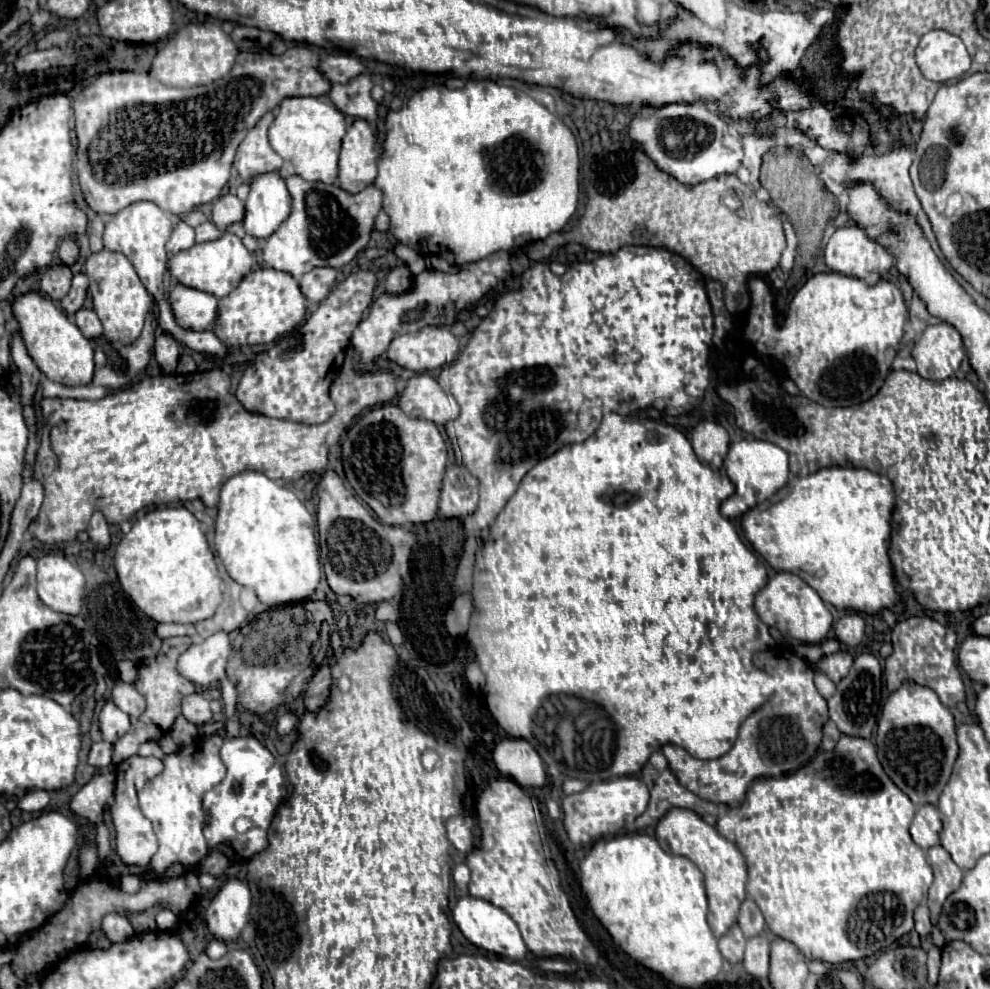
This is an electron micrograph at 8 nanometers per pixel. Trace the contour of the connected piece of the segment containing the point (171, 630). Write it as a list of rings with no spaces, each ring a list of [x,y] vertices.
[[[160,623],[156,627],[156,635],[160,639],[166,639],[166,637],[176,637],[176,635],[186,635],[186,627],[184,625],[178,625],[178,623]]]

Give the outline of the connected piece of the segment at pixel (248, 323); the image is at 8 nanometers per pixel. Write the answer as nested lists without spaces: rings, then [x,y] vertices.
[[[256,269],[250,271],[236,289],[218,301],[216,321],[212,331],[228,347],[242,345],[260,345],[270,343],[276,337],[292,331],[304,321],[306,299],[300,293],[296,279],[288,273],[276,269]]]

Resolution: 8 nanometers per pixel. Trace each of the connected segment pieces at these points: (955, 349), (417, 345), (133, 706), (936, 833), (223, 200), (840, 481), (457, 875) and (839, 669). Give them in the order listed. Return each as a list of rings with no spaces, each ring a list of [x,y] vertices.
[[[948,323],[930,325],[912,349],[912,357],[918,365],[918,375],[930,381],[952,377],[952,373],[960,369],[964,355],[962,337]]]
[[[424,327],[416,333],[396,337],[388,347],[388,359],[404,369],[422,373],[422,371],[440,369],[444,365],[454,363],[458,357],[458,351],[460,351],[460,339],[450,331],[450,327]]]
[[[116,683],[112,689],[112,701],[130,717],[140,717],[146,709],[146,699],[130,683]]]
[[[936,805],[918,807],[910,827],[910,835],[914,843],[926,851],[940,843],[940,831],[942,831],[942,821],[940,821],[940,813]]]
[[[228,193],[228,195],[222,195],[214,201],[214,209],[212,209],[212,223],[220,229],[220,231],[226,231],[232,223],[238,223],[244,219],[244,203]]]
[[[826,467],[808,477],[792,477],[774,497],[746,511],[742,515],[741,528],[754,551],[758,551],[774,571],[806,573],[800,577],[818,591],[824,603],[830,603],[836,609],[878,613],[898,601],[888,559],[892,509],[894,487],[886,475],[854,467]]]
[[[458,863],[458,865],[454,867],[452,877],[454,877],[456,887],[458,887],[464,895],[468,895],[468,883],[470,883],[470,869],[468,869],[468,865],[466,865],[466,863]]]
[[[844,651],[824,655],[818,663],[814,663],[814,669],[824,673],[826,677],[830,677],[834,683],[838,683],[844,675],[848,675],[850,667],[852,667],[852,657],[848,653],[844,653]]]

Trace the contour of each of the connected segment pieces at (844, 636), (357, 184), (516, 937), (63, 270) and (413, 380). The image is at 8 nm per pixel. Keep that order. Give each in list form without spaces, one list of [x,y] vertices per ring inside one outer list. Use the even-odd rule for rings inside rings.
[[[848,613],[842,619],[838,619],[836,625],[834,625],[838,641],[842,641],[842,643],[846,643],[850,647],[862,643],[864,629],[866,629],[866,623],[858,613]]]
[[[354,121],[342,139],[338,185],[348,193],[360,193],[378,175],[376,139],[368,121]]]
[[[462,897],[452,911],[452,919],[458,925],[458,929],[462,931],[462,935],[476,947],[480,947],[488,953],[494,953],[498,957],[510,959],[510,961],[522,961],[526,957],[526,945],[522,941],[522,935],[520,935],[516,923],[510,919],[510,915],[506,911],[494,907],[492,903],[476,899],[476,897]]]
[[[52,265],[46,269],[46,273],[42,275],[42,291],[52,299],[52,301],[60,301],[68,291],[70,291],[70,283],[72,283],[72,271],[68,265]]]
[[[428,373],[414,375],[406,381],[406,387],[398,397],[398,405],[406,415],[428,419],[436,425],[444,425],[458,415],[448,393]]]

